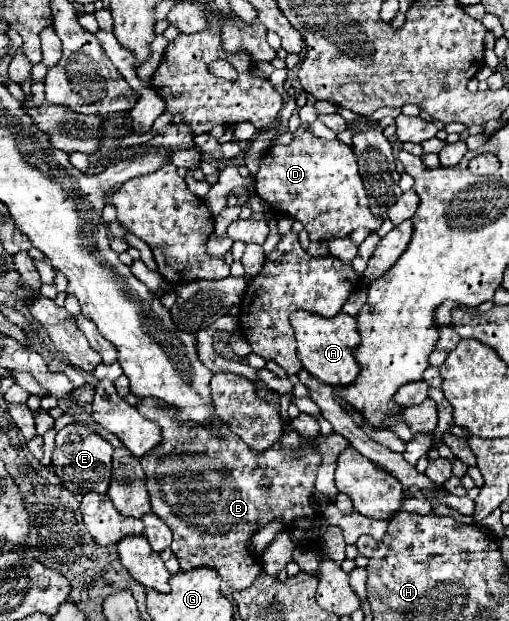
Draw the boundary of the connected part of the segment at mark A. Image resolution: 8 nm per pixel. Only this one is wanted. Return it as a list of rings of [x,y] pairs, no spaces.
[[[293,312],[291,326],[297,338],[297,356],[307,372],[313,378],[329,384],[329,386],[349,386],[361,372],[359,362],[355,362],[355,350],[361,344],[361,336],[357,332],[357,322],[353,316],[339,312],[333,318],[321,318],[311,312]]]

